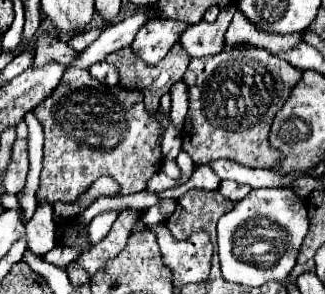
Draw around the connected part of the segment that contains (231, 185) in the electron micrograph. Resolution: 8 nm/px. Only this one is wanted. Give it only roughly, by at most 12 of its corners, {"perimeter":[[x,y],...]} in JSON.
{"perimeter":[[221,181],[219,193],[231,201],[249,195],[249,185]]}

